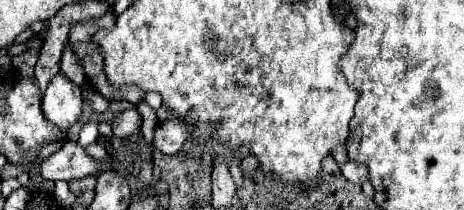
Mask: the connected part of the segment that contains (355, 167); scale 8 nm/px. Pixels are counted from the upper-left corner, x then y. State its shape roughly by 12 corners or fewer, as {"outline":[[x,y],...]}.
{"outline":[[341,164],[343,176],[353,184],[363,184],[369,178],[365,164]]}

